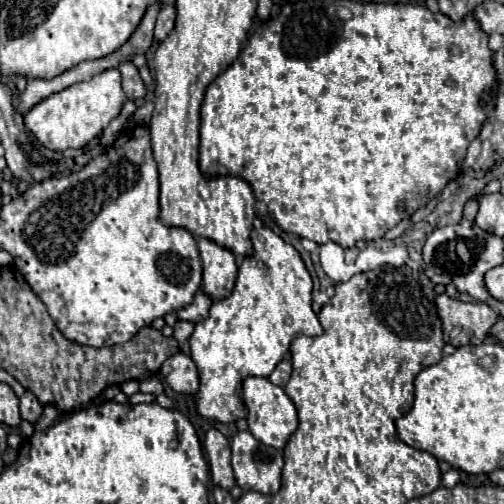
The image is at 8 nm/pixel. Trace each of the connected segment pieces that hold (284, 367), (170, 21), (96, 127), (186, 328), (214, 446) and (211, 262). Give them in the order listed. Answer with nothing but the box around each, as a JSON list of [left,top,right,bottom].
[[268,360,292,388],[154,4,176,40],[24,70,126,150],[174,322,194,354],[204,430,236,490],[198,238,238,302]]

